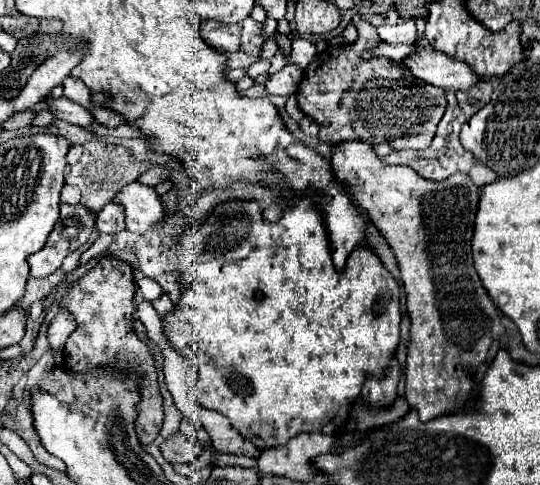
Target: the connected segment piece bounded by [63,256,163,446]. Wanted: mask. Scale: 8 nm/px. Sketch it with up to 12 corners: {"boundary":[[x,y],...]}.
{"boundary":[[105,256],[63,306],[71,370],[140,370],[137,434],[163,424],[155,360],[133,332],[135,278]]}

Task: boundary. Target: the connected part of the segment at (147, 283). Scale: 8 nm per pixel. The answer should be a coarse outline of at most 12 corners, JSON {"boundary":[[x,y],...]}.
{"boundary":[[153,278],[137,280],[143,300],[153,302],[163,288]]}

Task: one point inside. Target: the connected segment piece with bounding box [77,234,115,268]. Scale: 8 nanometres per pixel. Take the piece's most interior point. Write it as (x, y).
(103, 242)

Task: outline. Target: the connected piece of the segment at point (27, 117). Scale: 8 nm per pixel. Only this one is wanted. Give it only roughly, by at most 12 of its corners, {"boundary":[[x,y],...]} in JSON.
{"boundary":[[17,112],[3,122],[3,130],[31,124],[35,112]]}

